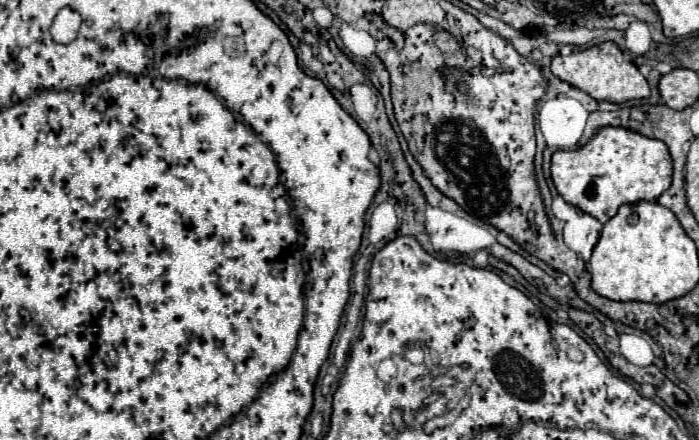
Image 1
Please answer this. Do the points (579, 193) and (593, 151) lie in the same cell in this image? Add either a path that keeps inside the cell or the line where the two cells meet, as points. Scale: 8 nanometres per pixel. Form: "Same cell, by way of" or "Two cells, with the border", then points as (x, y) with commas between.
Same cell, by way of (586, 170)

